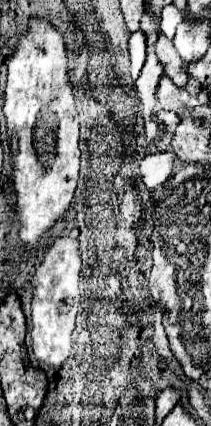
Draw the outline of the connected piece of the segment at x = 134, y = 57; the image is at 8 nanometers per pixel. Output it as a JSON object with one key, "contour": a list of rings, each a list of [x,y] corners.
{"contour":[[[137,31],[131,35],[129,39],[129,55],[131,55],[131,77],[137,79],[143,63],[145,63],[145,49],[147,49],[147,41],[145,41],[145,33]]]}

